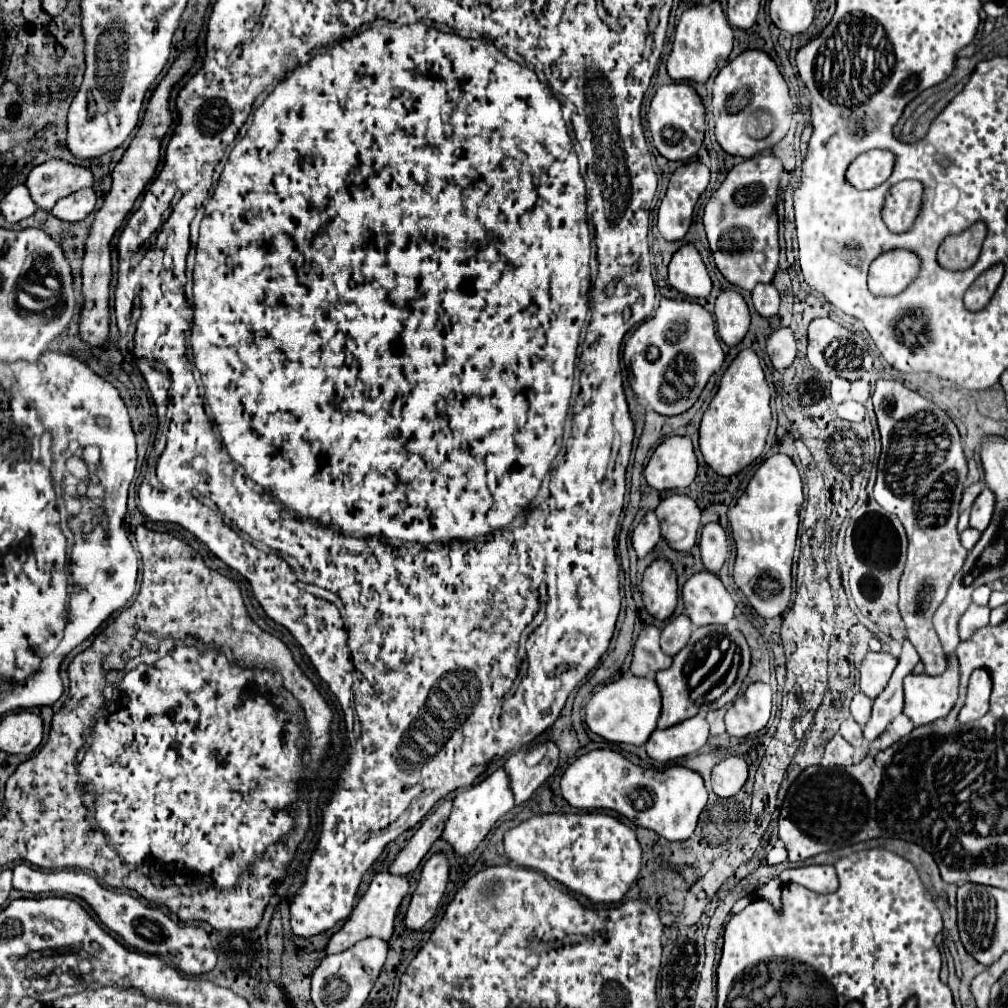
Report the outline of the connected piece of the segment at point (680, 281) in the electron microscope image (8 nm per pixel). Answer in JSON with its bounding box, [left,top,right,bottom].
[669,244,711,298]

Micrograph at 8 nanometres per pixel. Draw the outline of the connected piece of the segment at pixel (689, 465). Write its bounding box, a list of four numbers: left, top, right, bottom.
[645,436,697,490]

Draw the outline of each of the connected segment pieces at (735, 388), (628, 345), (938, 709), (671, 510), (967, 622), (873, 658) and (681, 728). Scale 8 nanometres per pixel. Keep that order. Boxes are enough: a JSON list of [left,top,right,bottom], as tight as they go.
[[699,348,771,476],[623,298,725,416],[903,654,959,726],[655,494,701,550],[959,604,991,640],[861,652,895,698],[645,714,709,762]]

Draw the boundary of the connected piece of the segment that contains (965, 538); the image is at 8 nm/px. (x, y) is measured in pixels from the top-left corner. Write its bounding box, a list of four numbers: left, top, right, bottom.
[961,528,981,550]

